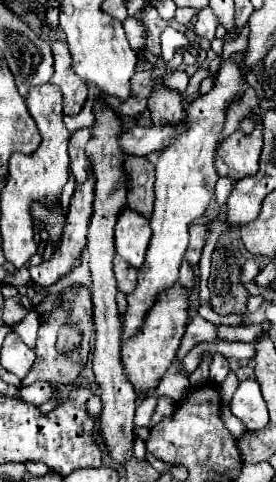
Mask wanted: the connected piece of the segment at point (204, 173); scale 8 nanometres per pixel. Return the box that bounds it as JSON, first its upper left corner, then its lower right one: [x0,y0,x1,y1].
[123,60,247,336]

